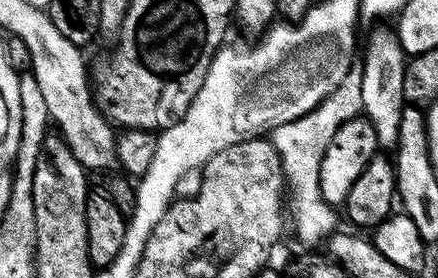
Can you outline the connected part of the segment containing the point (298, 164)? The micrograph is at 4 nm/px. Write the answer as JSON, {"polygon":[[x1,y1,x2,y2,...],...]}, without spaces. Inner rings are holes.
{"polygon":[[353,66,337,90,326,96,312,112,293,122,285,122,269,133,271,145,281,158,283,175,289,183,289,212,293,214,295,230,301,240,324,241,338,227,336,209,325,202,321,194,321,158,325,158,325,146,329,146,329,138,333,138,344,122,356,115,362,102,361,84,362,67]]}

